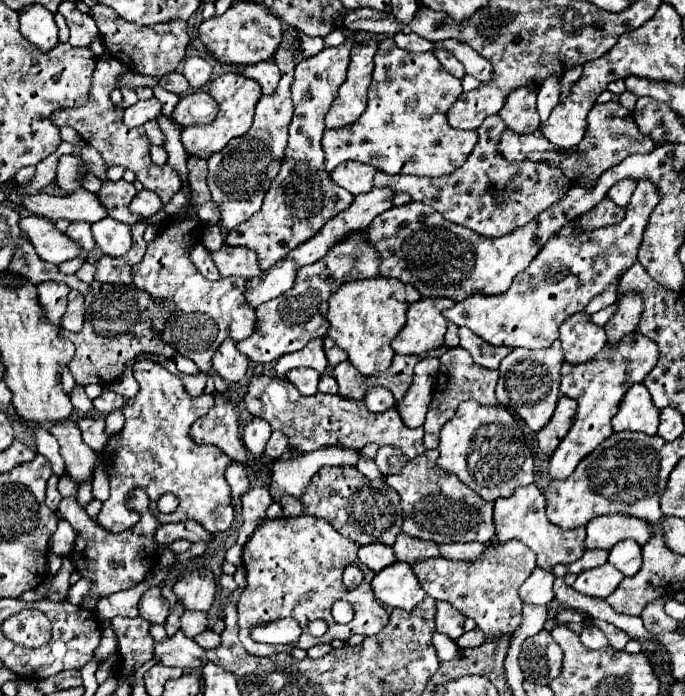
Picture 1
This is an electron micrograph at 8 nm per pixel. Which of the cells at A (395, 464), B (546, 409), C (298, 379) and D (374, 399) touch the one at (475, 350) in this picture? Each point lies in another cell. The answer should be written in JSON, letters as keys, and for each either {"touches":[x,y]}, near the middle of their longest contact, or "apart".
{"A":"apart","B":{"touches":[502,359]},"C":"apart","D":"apart"}

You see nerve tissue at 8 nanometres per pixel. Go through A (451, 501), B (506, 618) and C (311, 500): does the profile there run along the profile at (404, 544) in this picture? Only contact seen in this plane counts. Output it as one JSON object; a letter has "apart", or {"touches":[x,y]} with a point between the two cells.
{"A":{"touches":[419,538]},"B":{"touches":[425,558]},"C":{"touches":[395,537]}}

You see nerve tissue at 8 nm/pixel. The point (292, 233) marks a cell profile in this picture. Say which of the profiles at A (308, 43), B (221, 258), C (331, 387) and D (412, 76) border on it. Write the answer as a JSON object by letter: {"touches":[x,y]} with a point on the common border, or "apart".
{"A":{"touches":[312,55]},"B":{"touches":[249,249]},"C":"apart","D":{"touches":[323,153]}}

